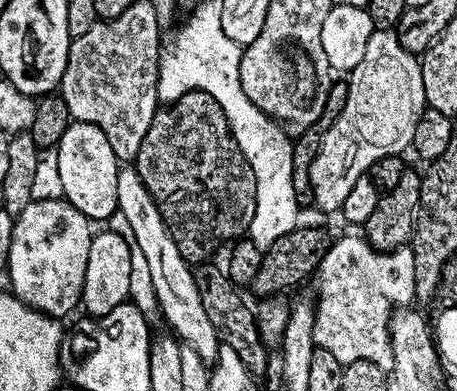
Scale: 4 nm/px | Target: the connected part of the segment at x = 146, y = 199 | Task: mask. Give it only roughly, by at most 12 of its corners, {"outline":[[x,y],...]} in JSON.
{"outline":[[136,165],[117,172],[117,209],[147,256],[168,329],[207,364],[221,345],[194,271]]}

